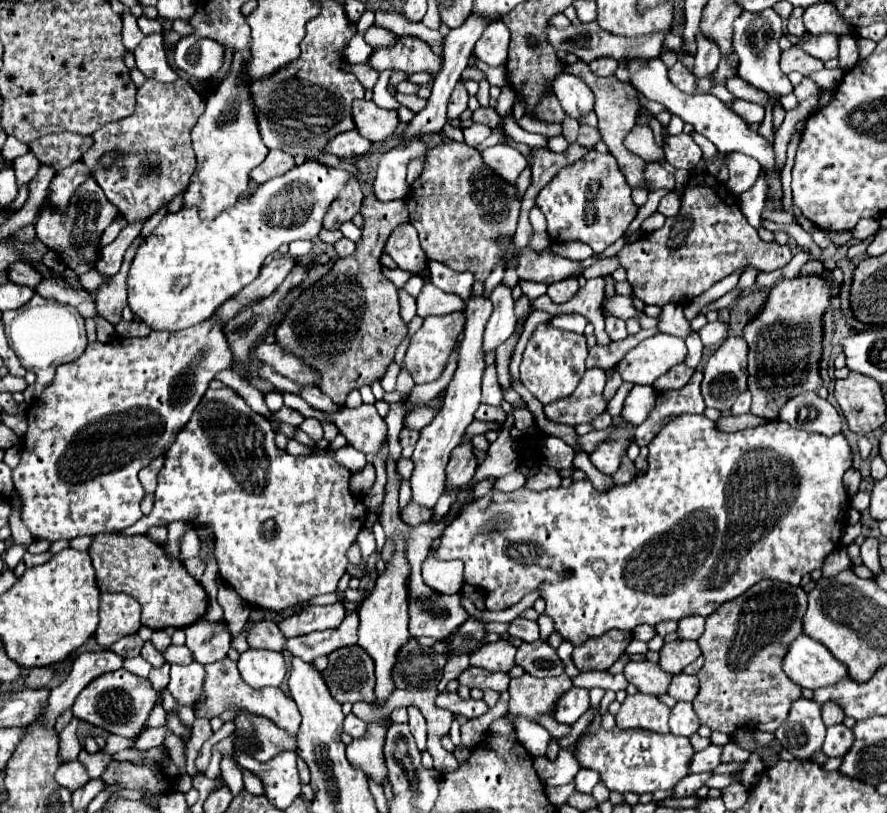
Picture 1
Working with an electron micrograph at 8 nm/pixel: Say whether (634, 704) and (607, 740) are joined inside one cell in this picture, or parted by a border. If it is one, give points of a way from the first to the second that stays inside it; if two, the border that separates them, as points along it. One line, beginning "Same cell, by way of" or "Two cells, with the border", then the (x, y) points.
Two cells, with the border (616, 726), (620, 727), (621, 729), (639, 728), (654, 731), (655, 733), (660, 734), (669, 734), (670, 732)

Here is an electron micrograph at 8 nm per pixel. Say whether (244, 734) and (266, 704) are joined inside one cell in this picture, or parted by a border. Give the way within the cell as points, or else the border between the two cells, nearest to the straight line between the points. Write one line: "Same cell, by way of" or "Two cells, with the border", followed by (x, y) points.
Two cells, with the border (235, 710), (249, 712), (254, 714), (254, 716), (266, 717), (268, 720), (276, 723), (281, 729), (284, 729), (291, 737), (296, 736)

